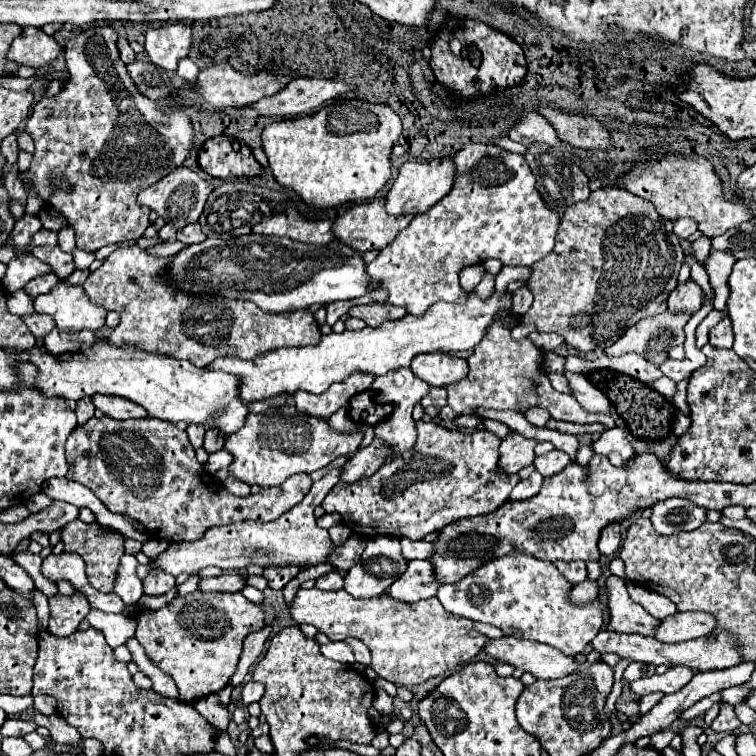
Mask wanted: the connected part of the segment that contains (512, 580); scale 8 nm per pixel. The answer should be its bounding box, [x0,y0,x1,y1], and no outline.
[437,555,603,655]

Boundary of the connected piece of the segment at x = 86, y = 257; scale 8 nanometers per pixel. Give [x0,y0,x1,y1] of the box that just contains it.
[73,249,95,269]

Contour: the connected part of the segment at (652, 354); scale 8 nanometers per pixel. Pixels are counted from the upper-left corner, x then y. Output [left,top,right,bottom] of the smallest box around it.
[603,311,689,365]

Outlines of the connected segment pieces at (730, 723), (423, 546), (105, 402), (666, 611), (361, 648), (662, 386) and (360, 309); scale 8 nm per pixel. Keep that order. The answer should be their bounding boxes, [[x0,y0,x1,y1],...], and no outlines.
[[711,705,741,731],[401,539,431,561],[93,395,147,419],[627,583,677,619],[343,639,371,665],[653,377,677,399],[349,303,407,327]]

